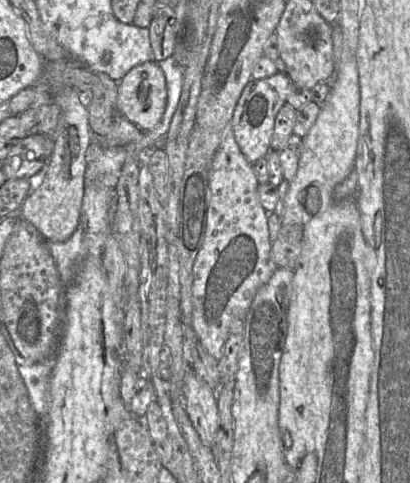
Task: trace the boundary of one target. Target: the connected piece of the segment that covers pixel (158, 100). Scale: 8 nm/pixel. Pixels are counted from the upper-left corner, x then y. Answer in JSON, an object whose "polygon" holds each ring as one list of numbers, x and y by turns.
{"polygon":[[155,60,133,67,118,81,117,112,143,131,150,131,160,122,166,102,165,74]]}

